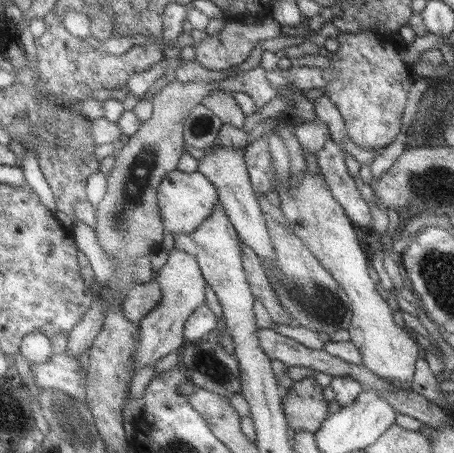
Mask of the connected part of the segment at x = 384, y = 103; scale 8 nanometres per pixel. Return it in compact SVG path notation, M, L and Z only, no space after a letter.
M371 29L359 32L338 32L340 50L332 55L329 67L292 66L287 69L266 70L265 77L284 92L285 85L293 83L302 91L325 89L326 96L332 98L341 111L349 138L360 149L374 149L380 152L388 147L402 133L402 113L408 103L408 93L414 82L410 65L404 63L404 49L400 37L376 33Z

